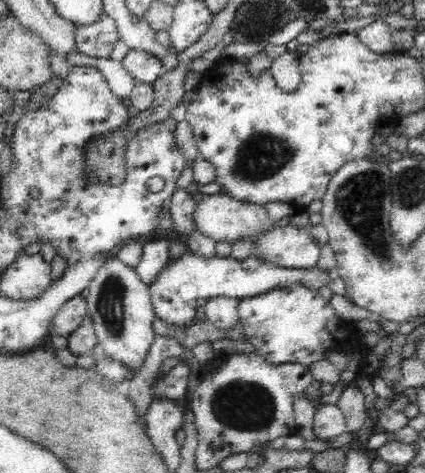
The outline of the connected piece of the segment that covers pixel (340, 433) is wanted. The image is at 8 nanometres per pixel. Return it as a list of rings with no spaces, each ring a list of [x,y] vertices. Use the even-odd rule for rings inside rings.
[[[317,403],[313,430],[317,434],[317,439],[331,443],[332,446],[333,440],[342,443],[347,438],[346,419],[337,403]]]

